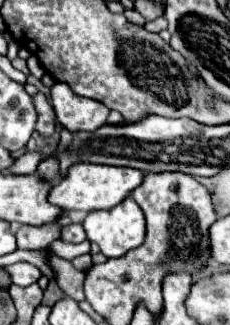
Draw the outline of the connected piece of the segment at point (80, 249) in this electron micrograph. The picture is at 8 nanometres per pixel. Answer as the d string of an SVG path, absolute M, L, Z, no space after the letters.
M57 239L57 241L53 241L53 243L49 245L49 251L53 251L53 253L55 253L57 257L61 257L61 259L73 261L73 259L79 257L79 255L89 253L89 241L83 241L83 243L73 245L73 243L65 243L65 241Z

